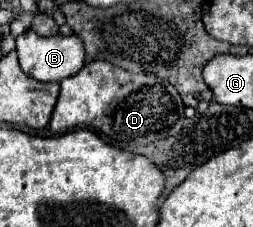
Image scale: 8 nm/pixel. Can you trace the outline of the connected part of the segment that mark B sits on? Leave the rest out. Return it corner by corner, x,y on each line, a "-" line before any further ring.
28,29
20,37
16,37
16,51
22,71
36,81
62,81
70,75
76,75
84,65
84,45
76,35
40,37
32,29

